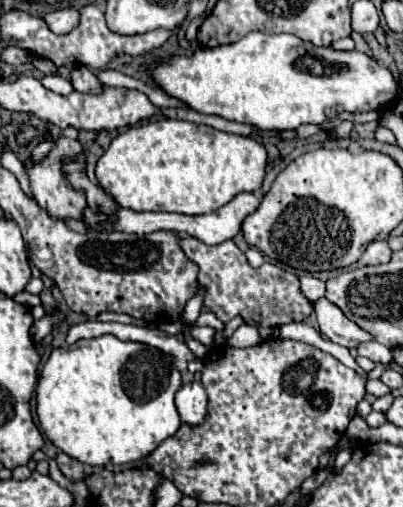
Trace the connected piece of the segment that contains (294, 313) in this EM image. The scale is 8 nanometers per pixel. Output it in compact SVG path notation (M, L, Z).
M184 236L180 238L180 248L186 258L200 268L198 282L200 286L206 286L204 308L214 312L220 320L230 322L234 316L242 316L244 320L256 320L262 326L278 328L310 316L312 304L302 296L298 278L292 272L286 272L270 262L264 262L260 268L252 268L244 252L232 240L208 246L192 236Z

